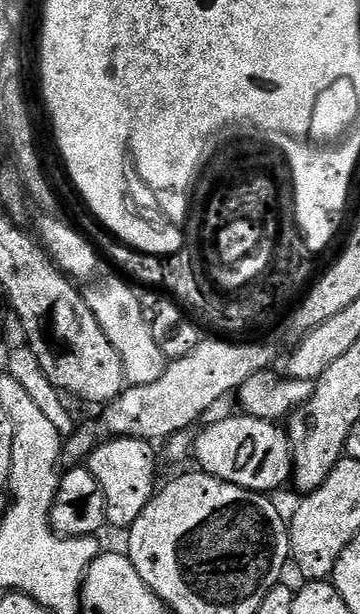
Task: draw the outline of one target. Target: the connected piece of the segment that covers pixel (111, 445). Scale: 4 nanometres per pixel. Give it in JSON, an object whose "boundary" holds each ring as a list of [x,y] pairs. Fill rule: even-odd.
{"boundary":[[[114,439],[98,442],[97,448],[90,453],[87,466],[89,472],[95,477],[95,481],[99,481],[99,489],[103,489],[103,497],[107,501],[107,517],[106,524],[110,528],[122,527],[128,529],[133,526],[135,521],[139,521],[139,513],[143,513],[143,509],[147,509],[147,505],[153,499],[155,492],[158,490],[157,483],[157,455],[159,459],[159,451],[157,451],[152,442],[147,439]]]}

